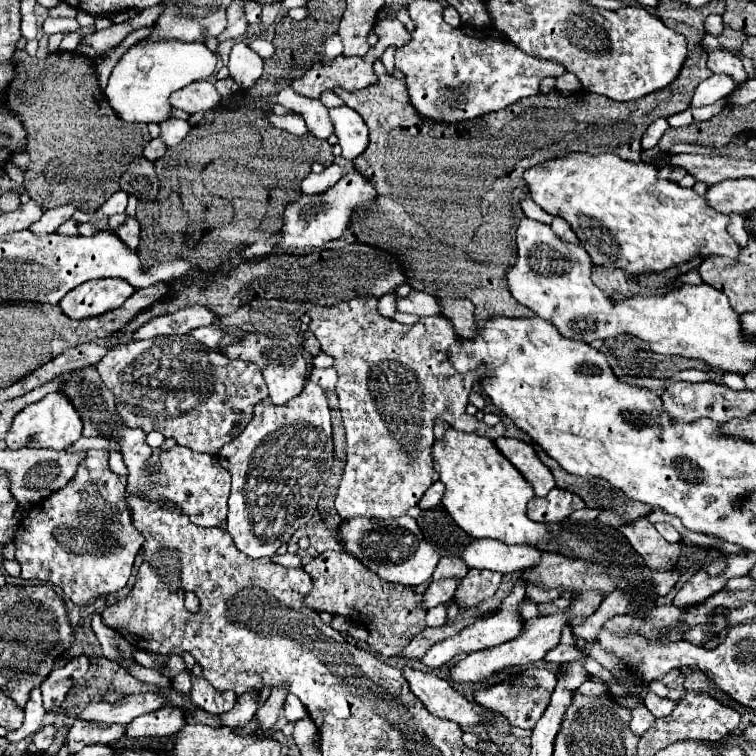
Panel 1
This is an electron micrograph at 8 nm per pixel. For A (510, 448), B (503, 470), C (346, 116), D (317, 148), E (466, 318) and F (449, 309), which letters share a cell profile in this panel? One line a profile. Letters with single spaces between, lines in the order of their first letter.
A
B
C
D
E F

